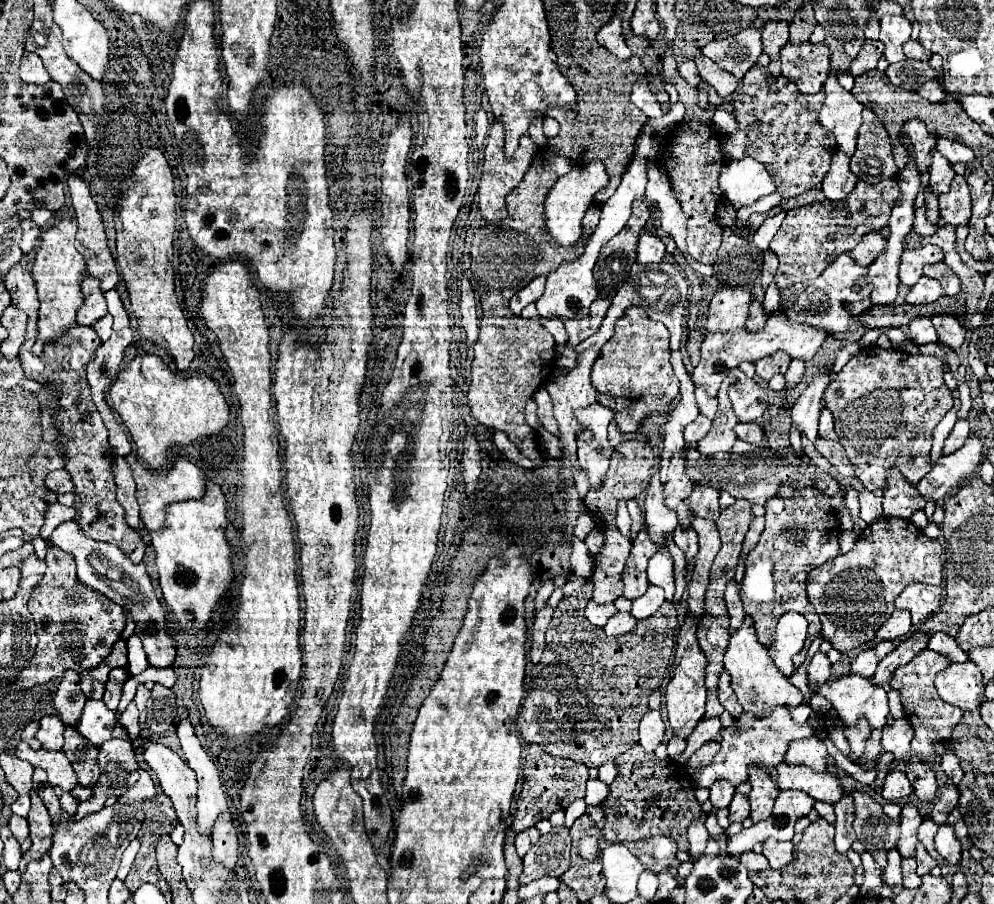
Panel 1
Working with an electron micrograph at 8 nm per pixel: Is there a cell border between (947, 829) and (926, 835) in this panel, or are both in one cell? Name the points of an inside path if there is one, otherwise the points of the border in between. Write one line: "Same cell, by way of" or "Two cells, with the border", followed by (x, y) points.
Two cells, with the border (939, 825), (937, 835), (934, 839), (935, 848), (937, 849), (937, 852), (942, 856), (942, 859), (947, 860), (948, 863)

